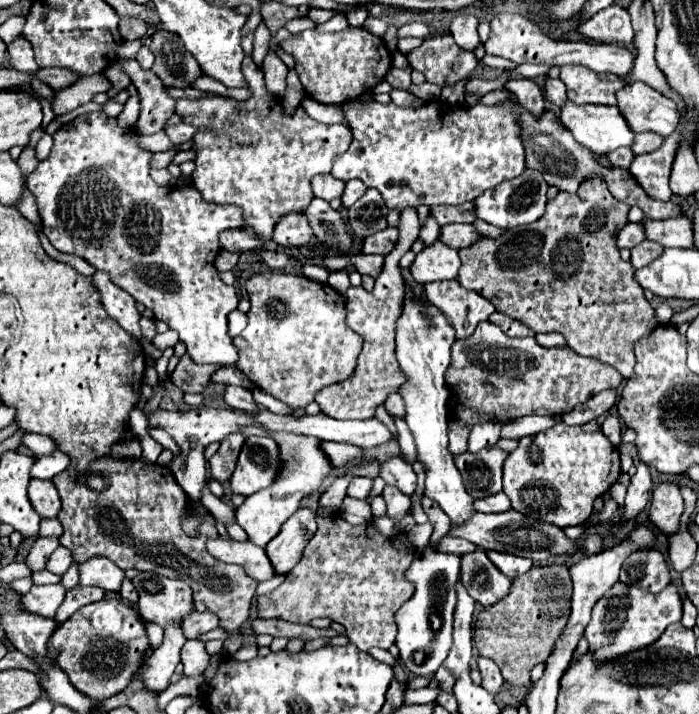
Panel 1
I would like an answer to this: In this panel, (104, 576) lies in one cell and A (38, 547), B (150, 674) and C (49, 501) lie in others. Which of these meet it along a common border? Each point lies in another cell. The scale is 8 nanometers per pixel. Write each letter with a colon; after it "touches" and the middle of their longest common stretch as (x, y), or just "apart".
A: apart
B: apart
C: apart

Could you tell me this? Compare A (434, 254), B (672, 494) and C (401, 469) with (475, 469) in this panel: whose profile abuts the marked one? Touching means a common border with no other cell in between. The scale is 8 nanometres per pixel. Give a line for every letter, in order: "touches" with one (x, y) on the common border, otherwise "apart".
A: apart
B: apart
C: apart

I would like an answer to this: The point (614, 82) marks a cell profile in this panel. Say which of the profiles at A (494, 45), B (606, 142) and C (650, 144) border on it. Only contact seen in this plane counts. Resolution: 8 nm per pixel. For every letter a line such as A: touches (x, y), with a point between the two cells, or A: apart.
A: touches (590, 69)
B: touches (591, 103)
C: apart

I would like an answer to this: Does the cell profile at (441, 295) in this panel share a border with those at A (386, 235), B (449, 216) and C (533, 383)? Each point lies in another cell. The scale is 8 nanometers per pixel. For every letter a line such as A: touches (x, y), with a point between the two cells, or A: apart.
A: apart
B: apart
C: touches (473, 332)

